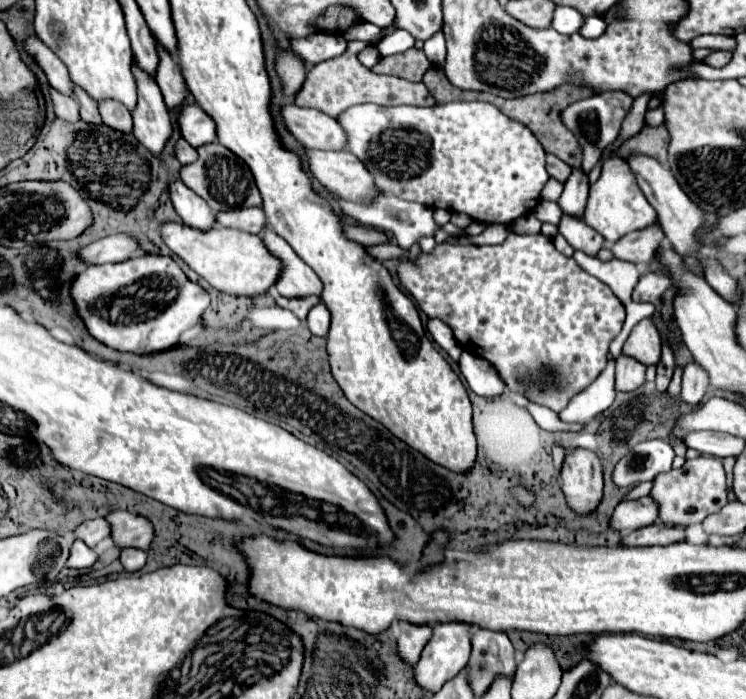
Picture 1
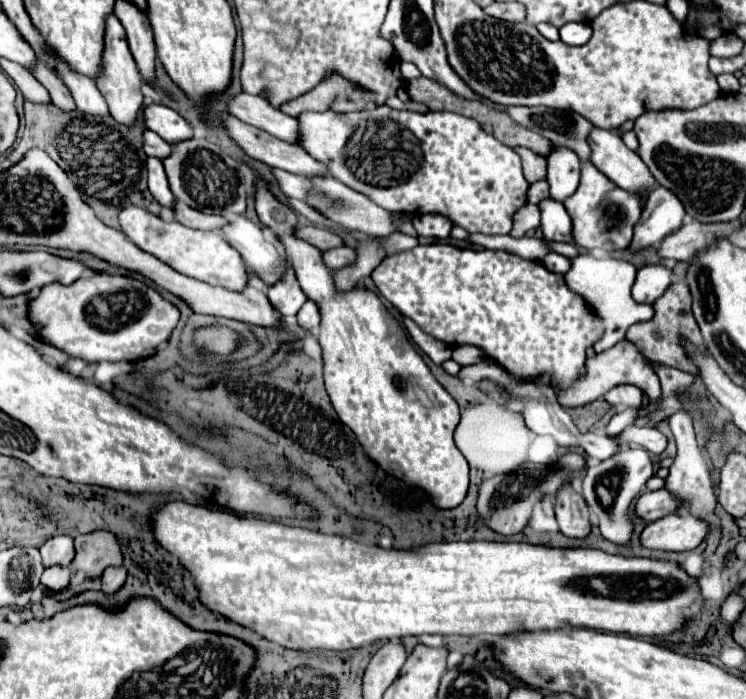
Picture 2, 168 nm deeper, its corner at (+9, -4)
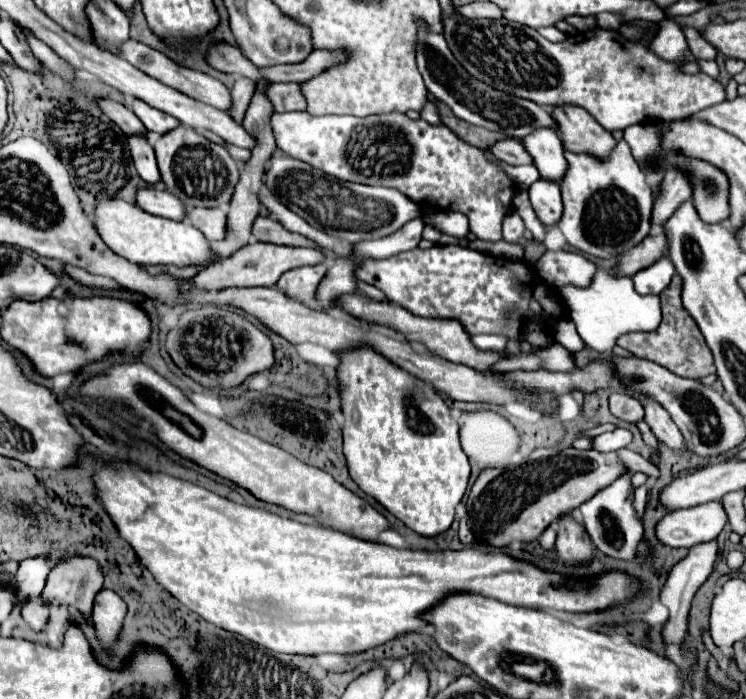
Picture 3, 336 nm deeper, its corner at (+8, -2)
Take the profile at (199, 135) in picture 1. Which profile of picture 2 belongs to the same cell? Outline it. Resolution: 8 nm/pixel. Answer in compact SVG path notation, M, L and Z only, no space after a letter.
M149 104L143 110L143 118L145 118L145 126L149 130L157 132L171 146L181 142L181 140L189 140L193 136L189 122L179 112L175 112L173 108Z

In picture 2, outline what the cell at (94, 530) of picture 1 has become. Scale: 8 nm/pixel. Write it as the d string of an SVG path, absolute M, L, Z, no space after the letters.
M55 536L55 538L47 540L39 548L39 552L41 552L45 568L69 566L69 562L73 560L73 538L69 538L69 536Z

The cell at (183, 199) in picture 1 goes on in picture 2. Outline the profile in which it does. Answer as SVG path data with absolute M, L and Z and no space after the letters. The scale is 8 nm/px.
M147 158L147 176L149 176L149 190L153 194L153 198L169 208L173 204L173 194L169 190L169 182L167 182L167 176L165 176L165 170L163 170L163 164L161 160L157 158Z

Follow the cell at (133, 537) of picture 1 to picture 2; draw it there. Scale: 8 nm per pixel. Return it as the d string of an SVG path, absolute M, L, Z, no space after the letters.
M91 532L75 538L75 558L71 562L75 572L85 572L89 580L101 578L109 566L121 566L123 556L117 546L115 534Z

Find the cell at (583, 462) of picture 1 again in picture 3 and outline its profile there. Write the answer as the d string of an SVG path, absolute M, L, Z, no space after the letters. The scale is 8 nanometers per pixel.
M572 514L560 516L556 550L566 564L584 564L594 554L594 544L586 534L584 524L580 524Z

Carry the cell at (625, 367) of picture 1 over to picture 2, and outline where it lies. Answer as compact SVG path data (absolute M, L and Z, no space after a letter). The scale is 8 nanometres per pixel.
M615 386L605 394L605 400L611 406L627 406L627 408L639 408L643 394L635 386Z

